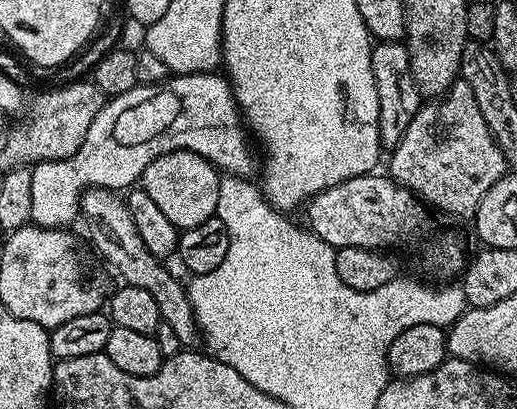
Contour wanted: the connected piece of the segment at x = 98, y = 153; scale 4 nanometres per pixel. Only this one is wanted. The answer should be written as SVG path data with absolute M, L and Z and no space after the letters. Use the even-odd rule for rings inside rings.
M211 72L201 74L176 74L162 82L137 84L130 92L109 97L104 107L98 112L86 140L69 158L59 158L49 162L37 162L31 167L34 204L32 205L32 222L38 226L71 227L72 221L80 214L80 198L84 191L93 186L102 186L117 192L127 191L141 181L158 156L166 152L190 150L202 155L217 170L228 176L252 176L256 170L256 158L252 155L252 146L248 143L249 131L232 83L223 73Z

